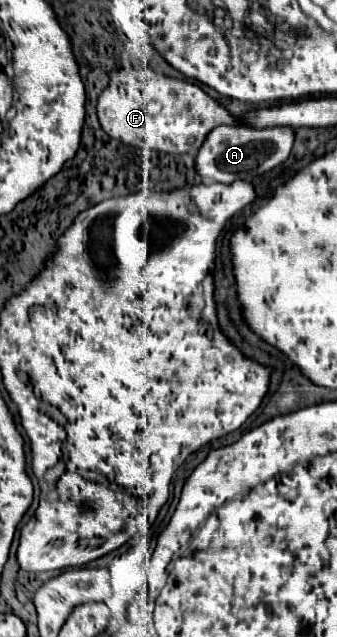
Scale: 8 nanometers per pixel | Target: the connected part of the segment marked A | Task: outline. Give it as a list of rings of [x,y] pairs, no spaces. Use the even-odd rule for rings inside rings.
[[[220,125],[204,139],[202,147],[196,155],[196,173],[204,181],[220,181],[234,183],[238,179],[248,181],[258,177],[276,165],[284,163],[290,155],[294,143],[294,131],[290,127],[268,127],[268,129],[252,129],[238,125]]]

